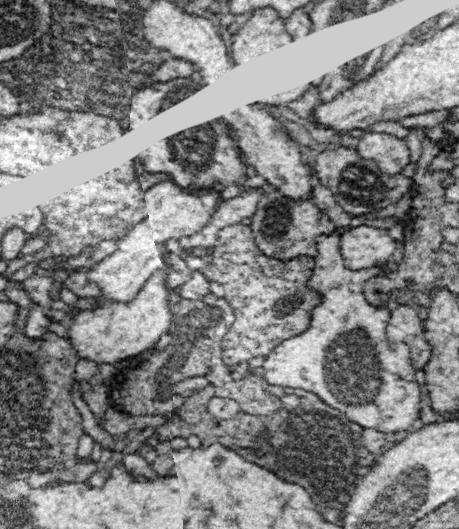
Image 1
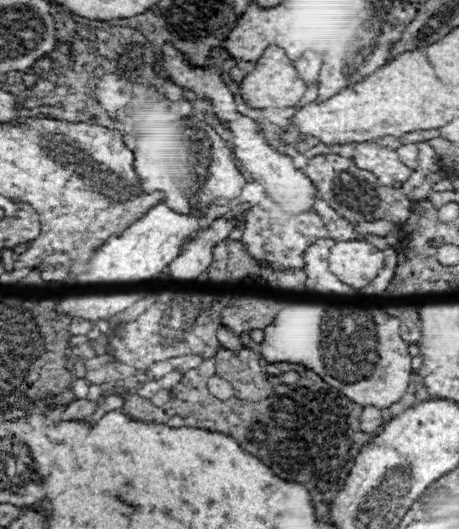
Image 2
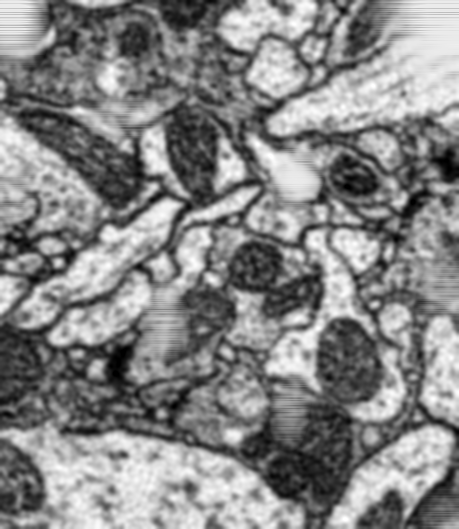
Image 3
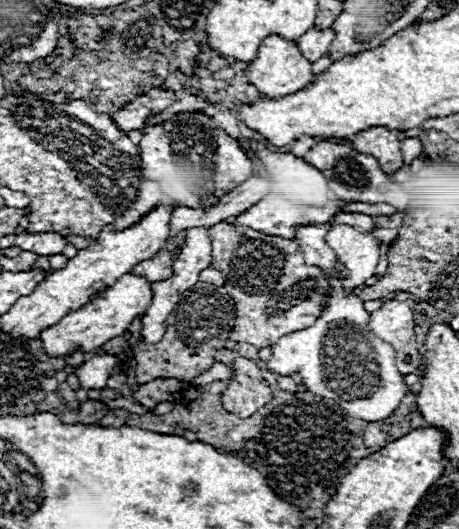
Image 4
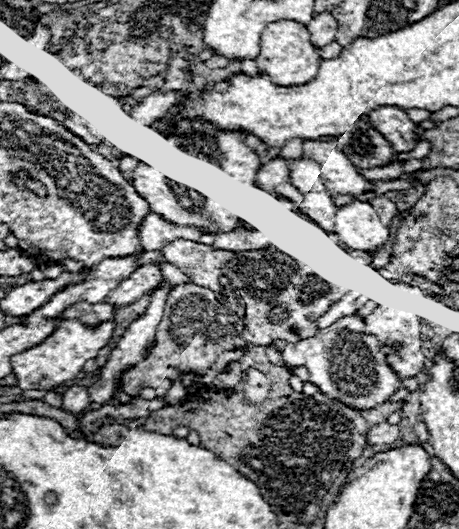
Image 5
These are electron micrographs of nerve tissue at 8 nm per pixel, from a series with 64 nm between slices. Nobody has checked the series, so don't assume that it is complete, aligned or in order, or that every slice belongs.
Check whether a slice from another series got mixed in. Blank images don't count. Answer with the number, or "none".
none

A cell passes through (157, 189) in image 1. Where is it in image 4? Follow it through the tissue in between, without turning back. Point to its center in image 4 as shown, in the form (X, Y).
(99, 267)

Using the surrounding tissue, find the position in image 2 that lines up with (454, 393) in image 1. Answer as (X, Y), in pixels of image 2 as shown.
(447, 365)

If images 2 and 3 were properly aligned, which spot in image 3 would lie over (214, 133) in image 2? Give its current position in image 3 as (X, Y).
(215, 120)

